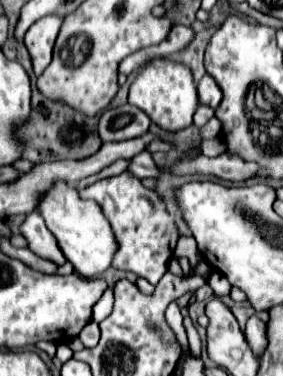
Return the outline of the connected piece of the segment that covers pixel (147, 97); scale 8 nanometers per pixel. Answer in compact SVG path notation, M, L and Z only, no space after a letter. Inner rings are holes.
M152 59L142 67L142 73L130 85L128 103L142 109L152 123L162 127L164 131L180 131L192 125L192 115L198 107L196 81L188 67L164 59Z

